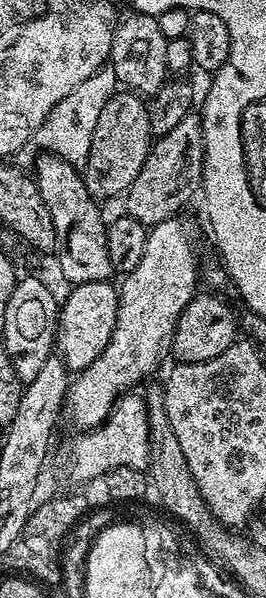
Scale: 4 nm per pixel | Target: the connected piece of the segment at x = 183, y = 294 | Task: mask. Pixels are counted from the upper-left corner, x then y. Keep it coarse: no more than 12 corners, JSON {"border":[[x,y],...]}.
{"border":[[189,225],[152,226],[115,331],[63,404],[81,431],[161,365],[199,291]]}

